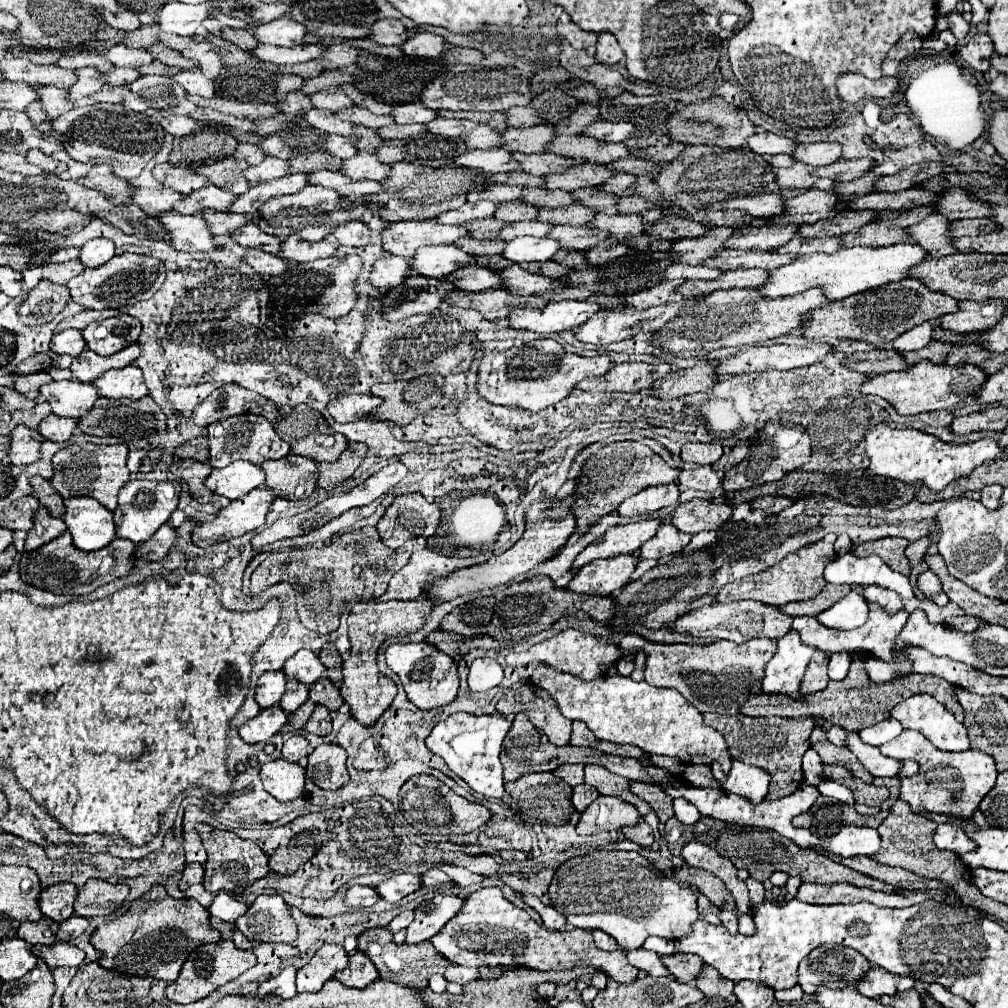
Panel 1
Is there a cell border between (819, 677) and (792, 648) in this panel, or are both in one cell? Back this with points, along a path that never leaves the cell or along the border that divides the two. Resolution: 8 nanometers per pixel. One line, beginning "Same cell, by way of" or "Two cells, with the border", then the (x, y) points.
Two cells, with the border (802, 697), (799, 692), (801, 680), (811, 658), (819, 651)

